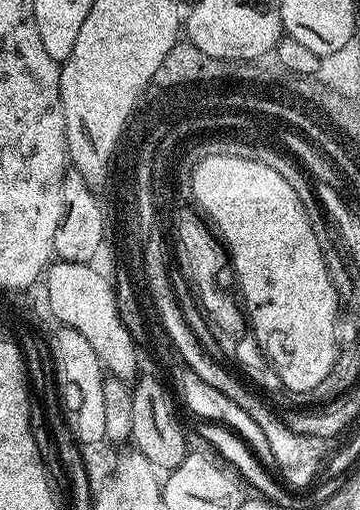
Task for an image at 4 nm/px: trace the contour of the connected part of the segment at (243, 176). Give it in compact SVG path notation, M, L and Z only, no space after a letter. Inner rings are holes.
M208 159L208 163L204 163L204 167L200 167L200 171L196 171L196 194L193 197L195 202L200 204L201 209L199 208L199 210L205 216L208 214L216 222L215 230L222 236L223 246L230 256L230 266L235 272L235 282L238 284L238 289L240 287L241 297L244 298L242 307L246 312L247 322L250 324L250 334L255 337L271 370L276 371L281 379L283 390L285 392L315 392L322 385L322 380L326 378L324 373L328 373L328 367L331 367L332 315L336 315L336 295L332 295L332 287L328 287L328 275L324 275L324 263L320 263L320 251L316 251L316 239L312 239L314 236L312 218L306 213L302 201L298 201L298 193L294 193L294 189L290 189L290 183L286 181L286 177L282 177L282 173L270 169L270 165L265 163L262 165L258 165L257 162L244 163L244 159Z

